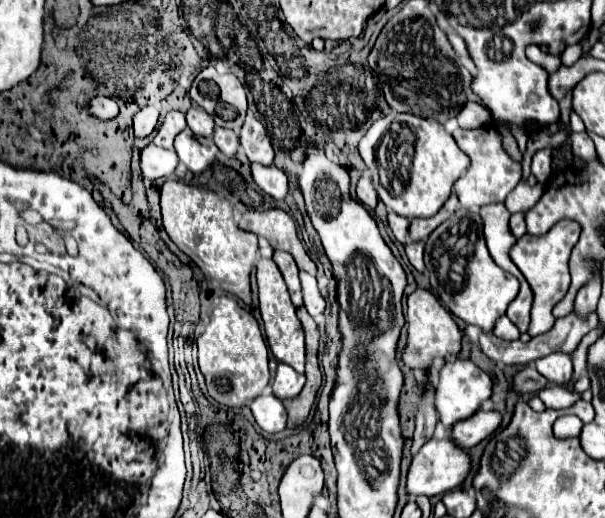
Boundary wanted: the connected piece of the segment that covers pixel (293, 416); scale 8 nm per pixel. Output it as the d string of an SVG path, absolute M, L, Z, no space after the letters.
M298 308L298 318L306 332L306 384L296 398L284 402L284 408L288 412L288 428L304 424L304 420L308 418L308 414L312 410L320 384L322 384L322 372L318 366L320 332L318 332L314 320L308 316L308 312L304 312L304 308Z

